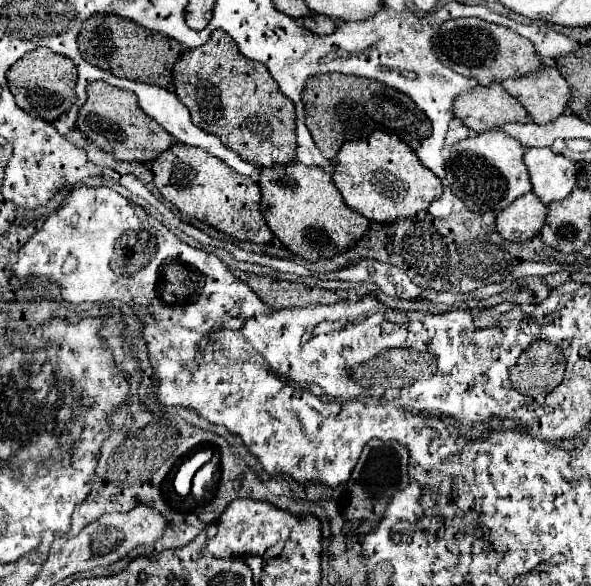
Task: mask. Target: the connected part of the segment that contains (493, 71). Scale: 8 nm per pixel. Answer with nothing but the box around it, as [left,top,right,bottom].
[432,17,542,85]

